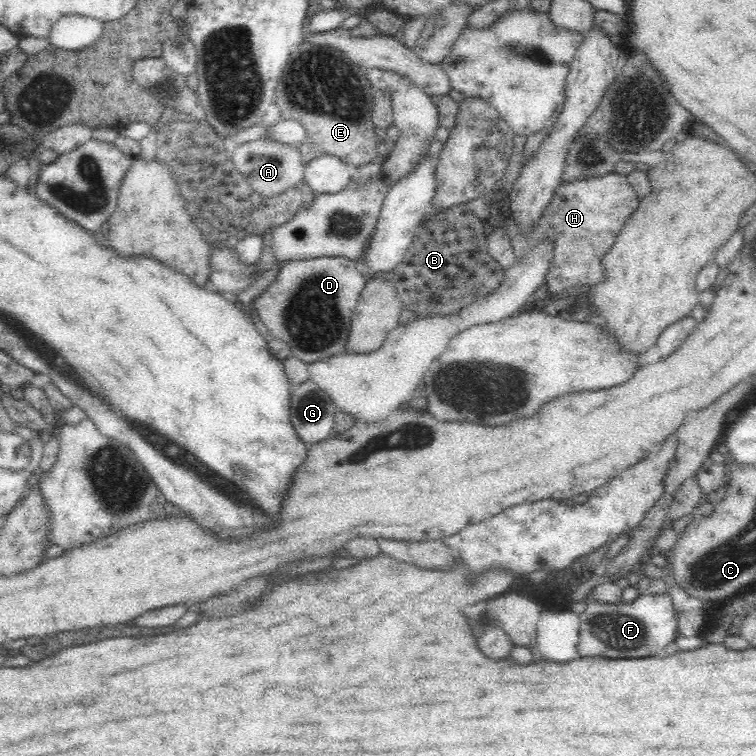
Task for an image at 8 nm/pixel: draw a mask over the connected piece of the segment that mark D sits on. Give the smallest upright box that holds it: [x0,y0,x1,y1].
[253,256,366,363]

